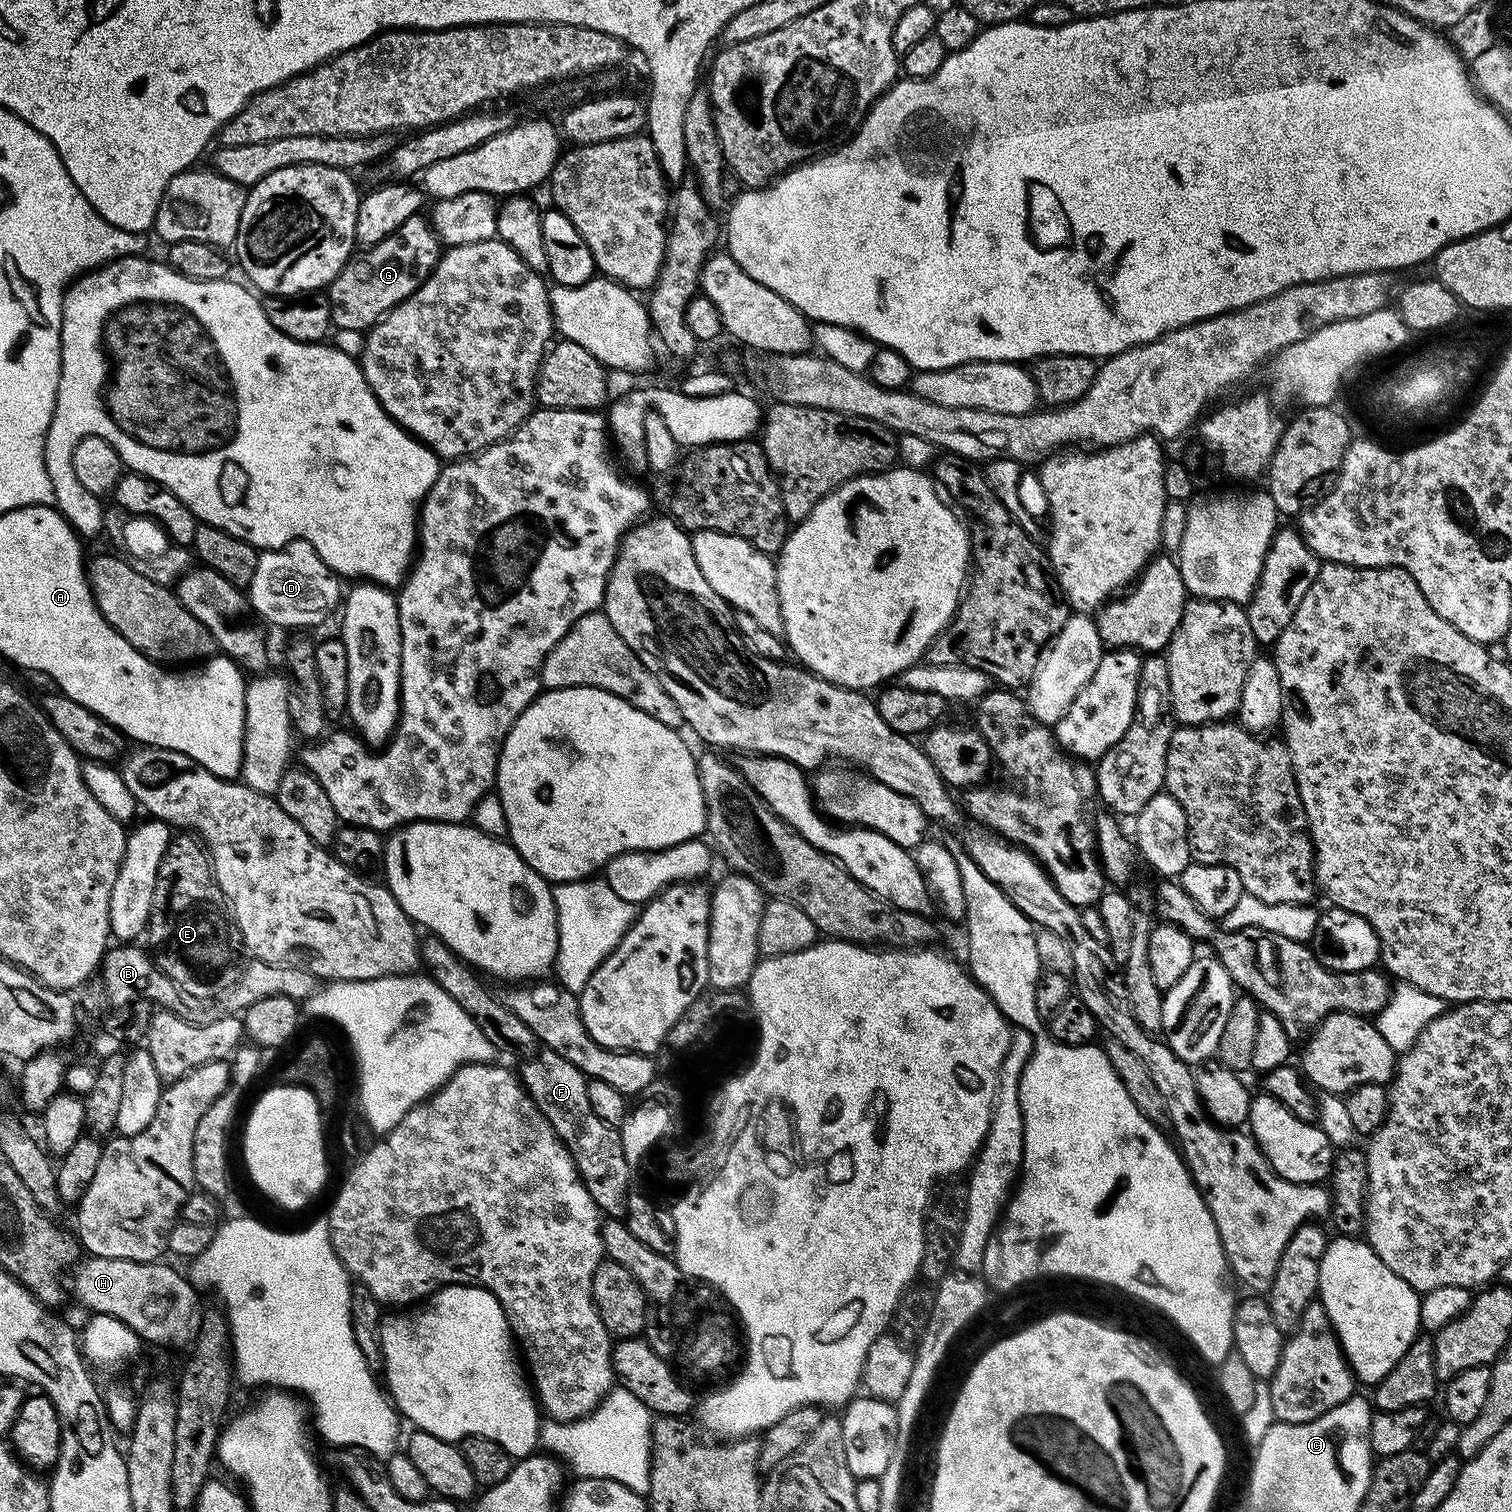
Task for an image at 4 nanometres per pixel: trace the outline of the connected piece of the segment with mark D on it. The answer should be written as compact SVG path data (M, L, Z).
M292 540L284 548L260 552L254 582L246 589L252 610L261 621L269 620L280 628L312 628L320 624L332 611L337 611L342 600L341 577L331 572L318 558L314 546L305 540Z

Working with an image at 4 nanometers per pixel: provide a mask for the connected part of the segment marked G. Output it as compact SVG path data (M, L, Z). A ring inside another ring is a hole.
M421 214L406 218L394 234L357 251L352 259L344 263L344 269L326 289L333 329L367 333L386 313L394 310L394 306L410 298L410 294L426 282L442 255L441 237L436 235L435 227L426 216Z

